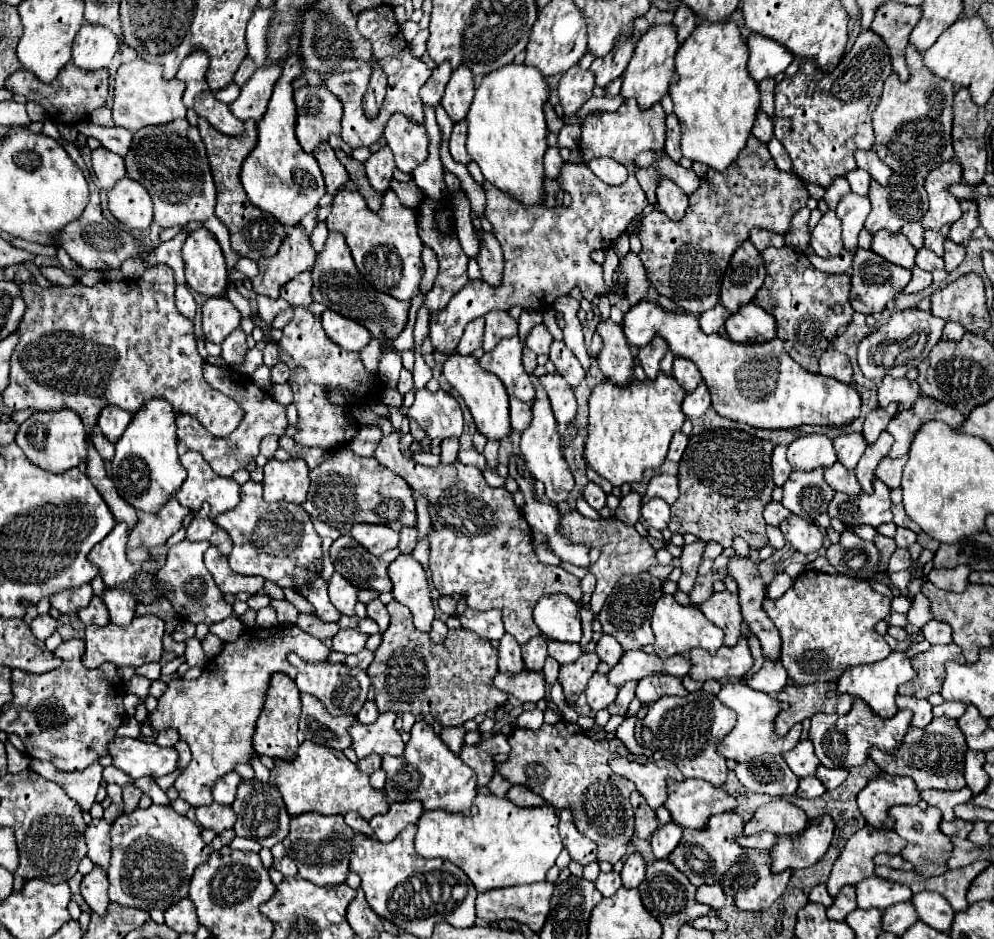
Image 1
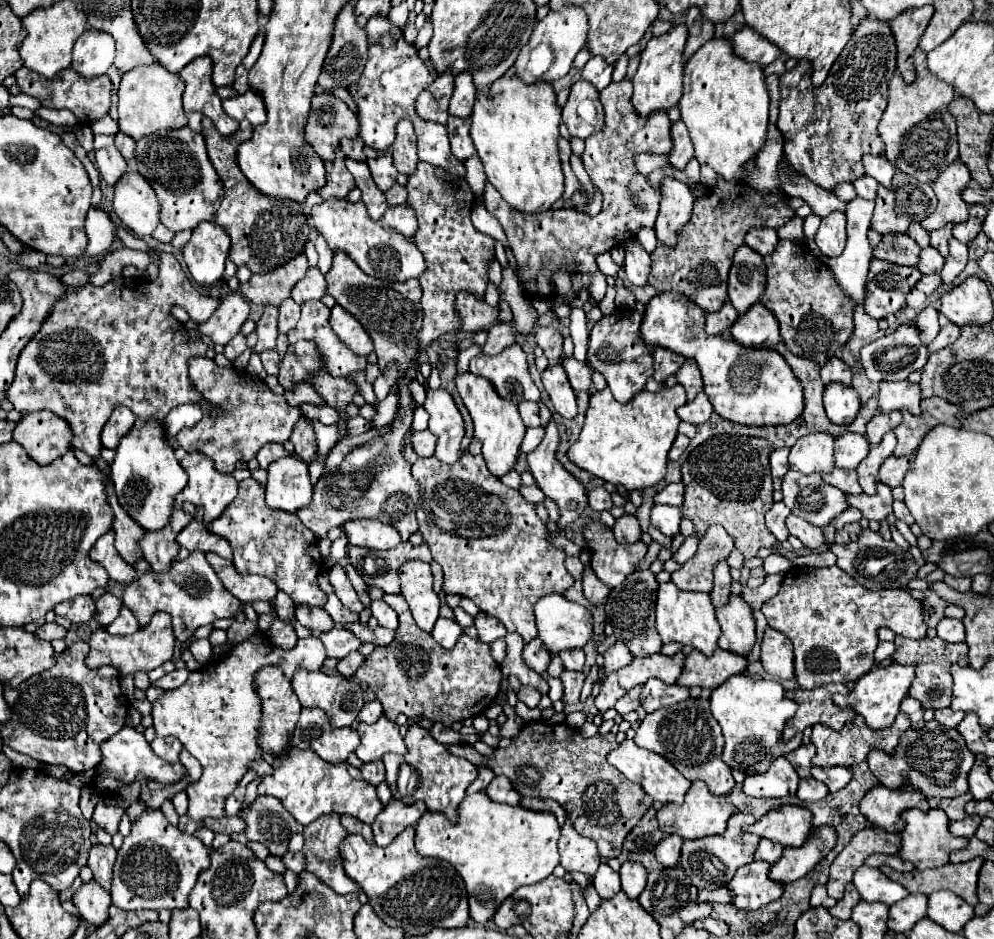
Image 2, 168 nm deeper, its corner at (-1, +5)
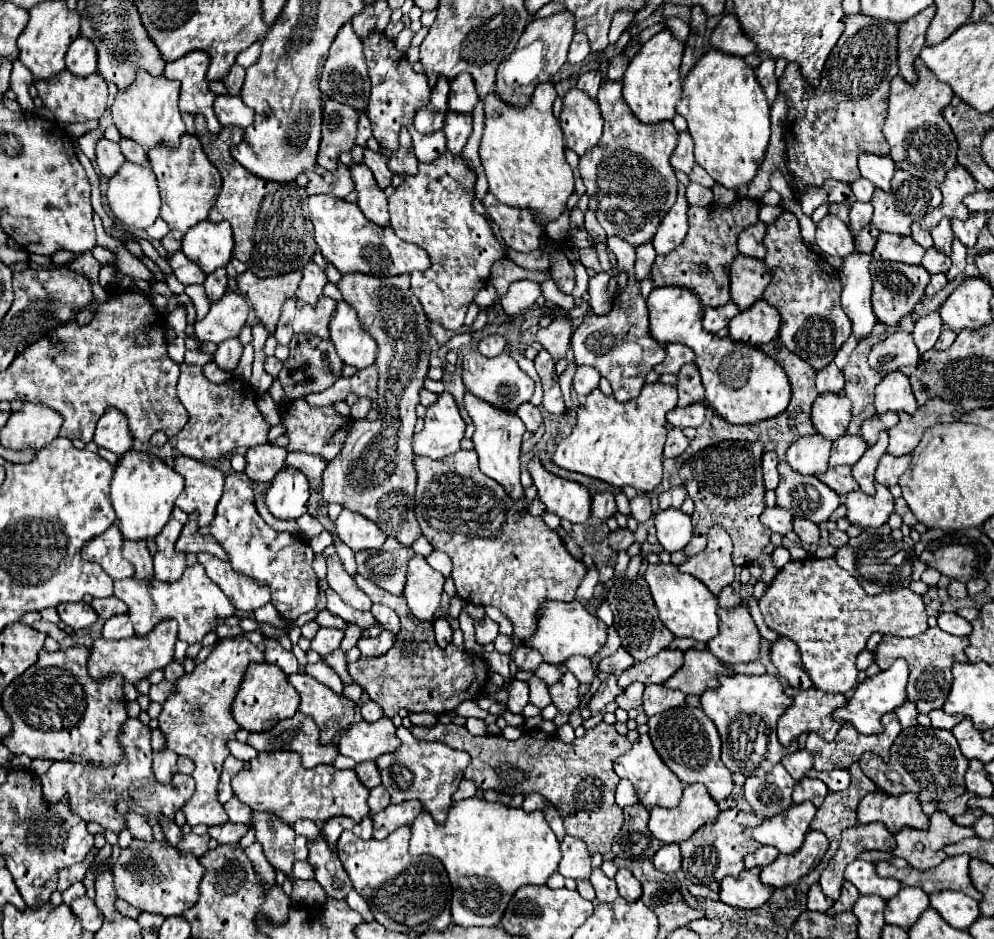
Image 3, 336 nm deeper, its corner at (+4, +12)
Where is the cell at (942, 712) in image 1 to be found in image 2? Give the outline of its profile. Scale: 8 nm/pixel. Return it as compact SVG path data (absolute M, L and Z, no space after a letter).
M940 708L940 710L934 712L934 718L936 718L942 726L946 726L946 728L956 728L958 722L960 722L964 716L966 716L966 712L962 712L962 710L952 710L952 708Z

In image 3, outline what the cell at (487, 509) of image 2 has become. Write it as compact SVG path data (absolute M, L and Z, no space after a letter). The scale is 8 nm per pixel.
M457 451L457 453L441 459L441 461L433 461L429 457L415 457L415 469L417 469L417 477L419 477L417 479L417 495L415 495L415 517L419 521L419 527L421 527L423 535L425 535L425 539L433 545L433 549L443 551L443 553L447 553L451 557L451 561L453 561L453 581L455 581L455 587L457 587L457 595L463 601L473 603L473 605L493 605L493 607L497 607L499 611L503 611L511 619L513 629L515 629L515 637L519 637L523 641L523 639L529 639L529 635L533 635L533 631L537 627L537 609L539 609L539 605L543 601L549 601L549 599L553 599L553 601L571 601L575 597L575 591L577 591L581 579L587 573L585 565L569 555L569 551L565 549L561 537L553 529L549 529L543 523L543 519L535 519L529 513L527 515L519 513L525 499L519 499L517 503L509 503L509 497L505 495L505 491L501 491L501 485L493 483L493 479L489 479L487 475L483 475L479 471L475 451Z

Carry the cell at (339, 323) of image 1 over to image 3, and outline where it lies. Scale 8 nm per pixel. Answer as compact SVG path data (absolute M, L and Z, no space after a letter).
M345 301L337 303L335 317L331 319L331 341L335 343L337 353L345 365L365 369L375 363L377 343L361 327L357 313Z

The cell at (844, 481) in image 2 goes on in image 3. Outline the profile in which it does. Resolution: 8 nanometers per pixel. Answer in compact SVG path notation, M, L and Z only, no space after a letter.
M831 467L829 471L817 475L817 479L823 481L827 487L831 487L839 497L857 489L855 479L851 477L851 467Z

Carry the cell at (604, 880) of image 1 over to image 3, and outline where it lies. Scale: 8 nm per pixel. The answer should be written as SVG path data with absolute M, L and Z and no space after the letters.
M593 869L593 873L591 873L591 885L595 887L597 899L601 903L611 903L611 901L615 901L619 897L615 881L605 877L605 873L601 869Z

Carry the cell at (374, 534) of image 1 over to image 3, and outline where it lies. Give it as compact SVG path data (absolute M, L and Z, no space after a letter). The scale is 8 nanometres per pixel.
M349 509L341 511L341 515L335 521L335 527L337 527L339 539L345 545L349 545L355 553L363 549L379 549L387 539L375 523L369 523L369 519Z

